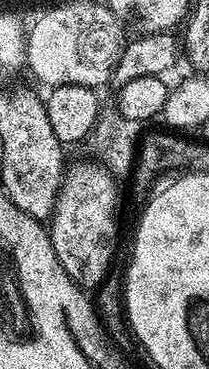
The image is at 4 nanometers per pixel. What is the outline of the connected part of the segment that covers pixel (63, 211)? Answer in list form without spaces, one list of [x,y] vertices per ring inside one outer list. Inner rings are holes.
[[[83,161],[64,172],[59,194],[55,196],[55,208],[49,218],[53,251],[61,267],[65,267],[69,279],[76,281],[84,291],[98,290],[113,269],[111,260],[115,257],[115,244],[119,241],[119,189],[115,184],[116,178],[102,164],[94,165],[91,161]]]

